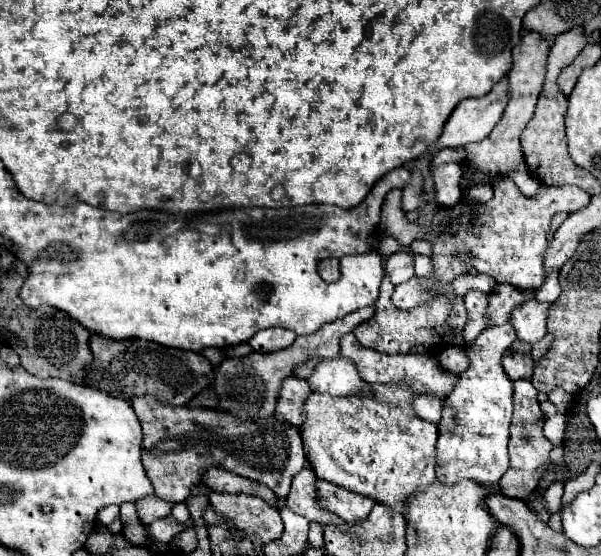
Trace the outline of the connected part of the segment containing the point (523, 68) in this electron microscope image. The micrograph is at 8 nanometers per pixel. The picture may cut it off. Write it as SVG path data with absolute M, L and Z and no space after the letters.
M527 31L523 35L521 45L517 45L513 49L513 67L509 71L509 103L507 103L507 109L505 109L503 117L499 119L499 123L495 125L495 129L483 141L465 145L467 161L471 165L475 165L477 169L481 169L481 171L485 171L489 175L505 175L507 171L515 171L517 161L523 157L519 135L523 133L529 119L533 117L537 97L539 97L541 89L543 89L549 49L551 49L549 39L541 37L535 31Z

